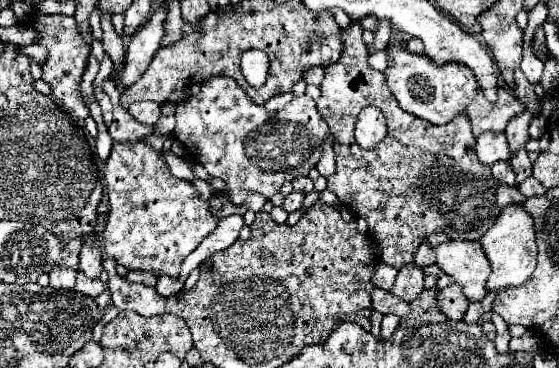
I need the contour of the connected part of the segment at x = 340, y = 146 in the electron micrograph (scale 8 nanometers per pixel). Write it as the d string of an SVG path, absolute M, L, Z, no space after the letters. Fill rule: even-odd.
M357 20L351 22L349 28L341 32L343 38L343 52L339 62L325 68L325 78L319 86L321 98L317 100L317 112L329 124L329 130L335 138L335 162L337 172L327 178L329 186L337 200L349 208L351 212L365 218L369 224L369 234L375 242L381 244L381 260L391 264L393 268L403 268L413 260L413 252L417 252L419 244L433 232L445 232L449 240L479 240L495 222L503 206L507 204L525 204L525 196L511 186L501 184L493 178L491 168L483 166L475 154L475 136L471 134L471 122L465 114L453 118L445 126L433 126L409 112L401 110L397 100L393 98L385 76L377 70L371 70L367 64L369 52L365 42L361 40L361 24ZM363 106L379 106L383 116L387 118L387 136L385 140L375 146L375 150L365 150L357 146L353 128Z

